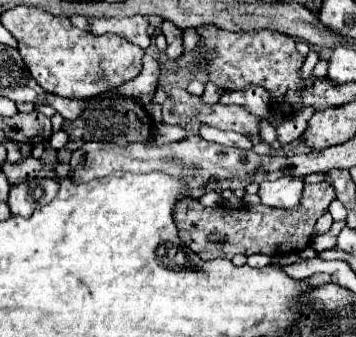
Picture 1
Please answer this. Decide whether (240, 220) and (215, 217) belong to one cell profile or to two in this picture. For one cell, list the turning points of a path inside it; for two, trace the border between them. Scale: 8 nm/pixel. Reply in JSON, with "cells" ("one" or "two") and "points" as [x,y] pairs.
{"cells":"one","points":[[229,212]]}

